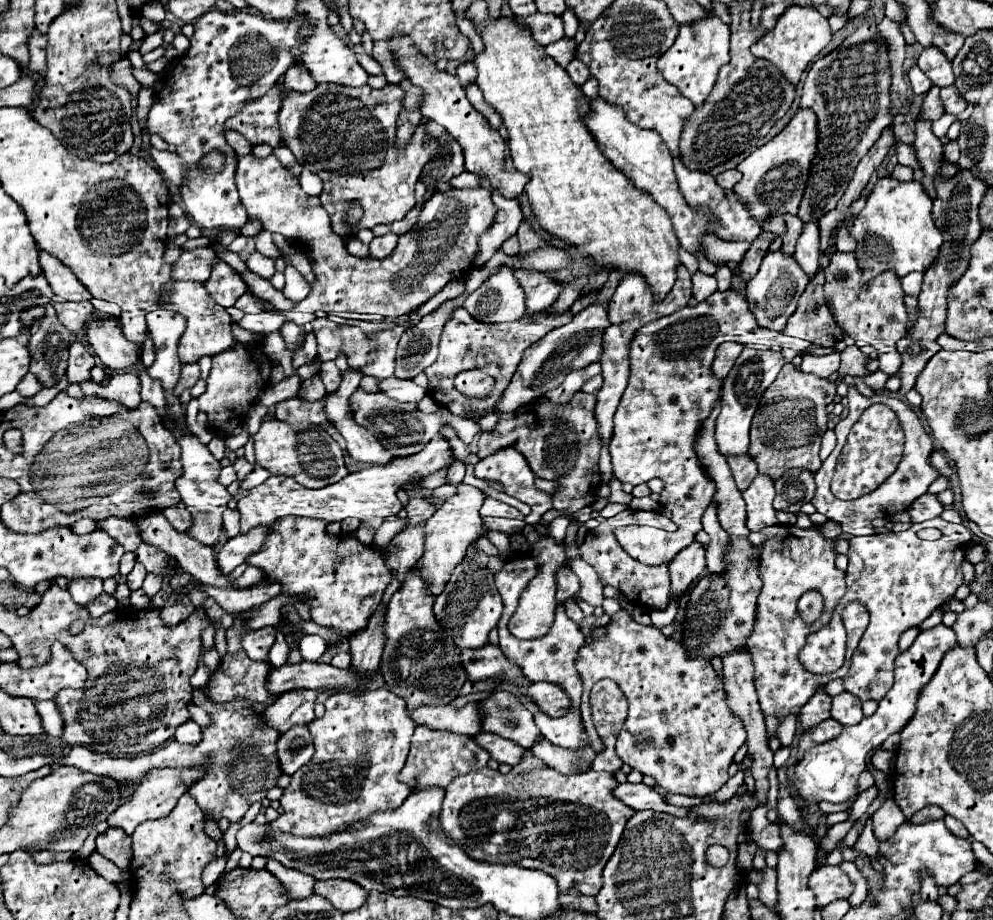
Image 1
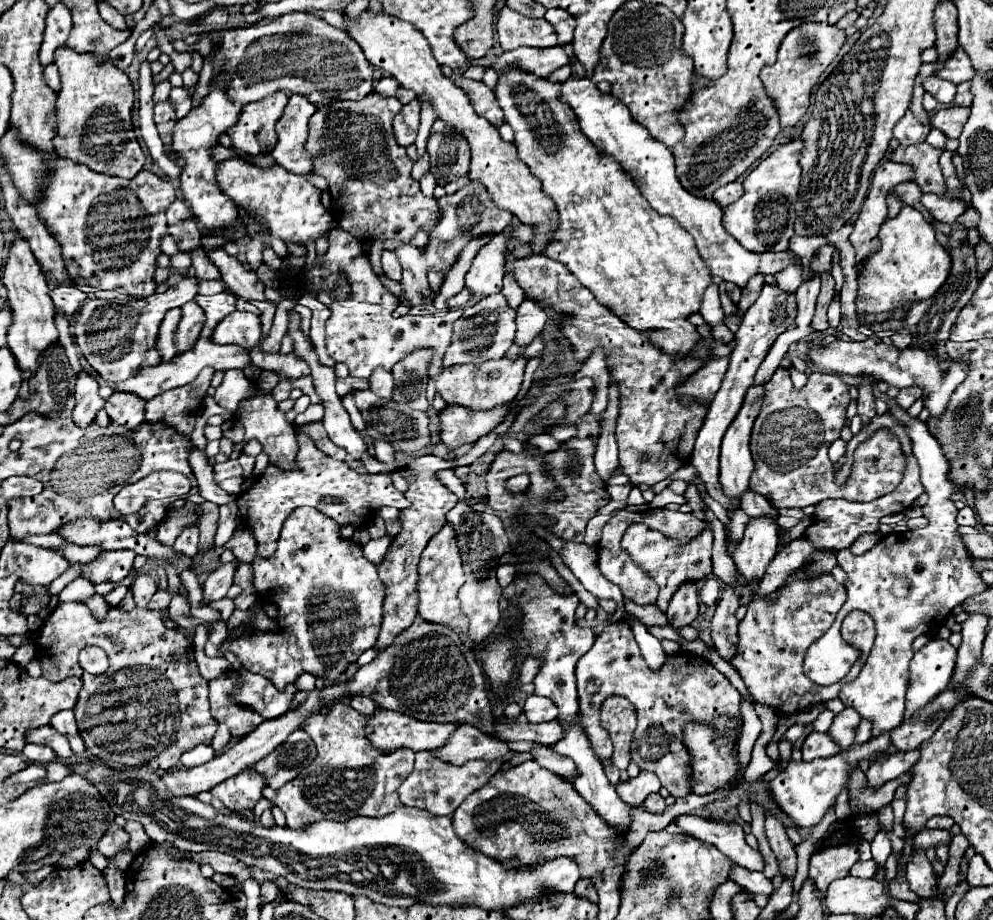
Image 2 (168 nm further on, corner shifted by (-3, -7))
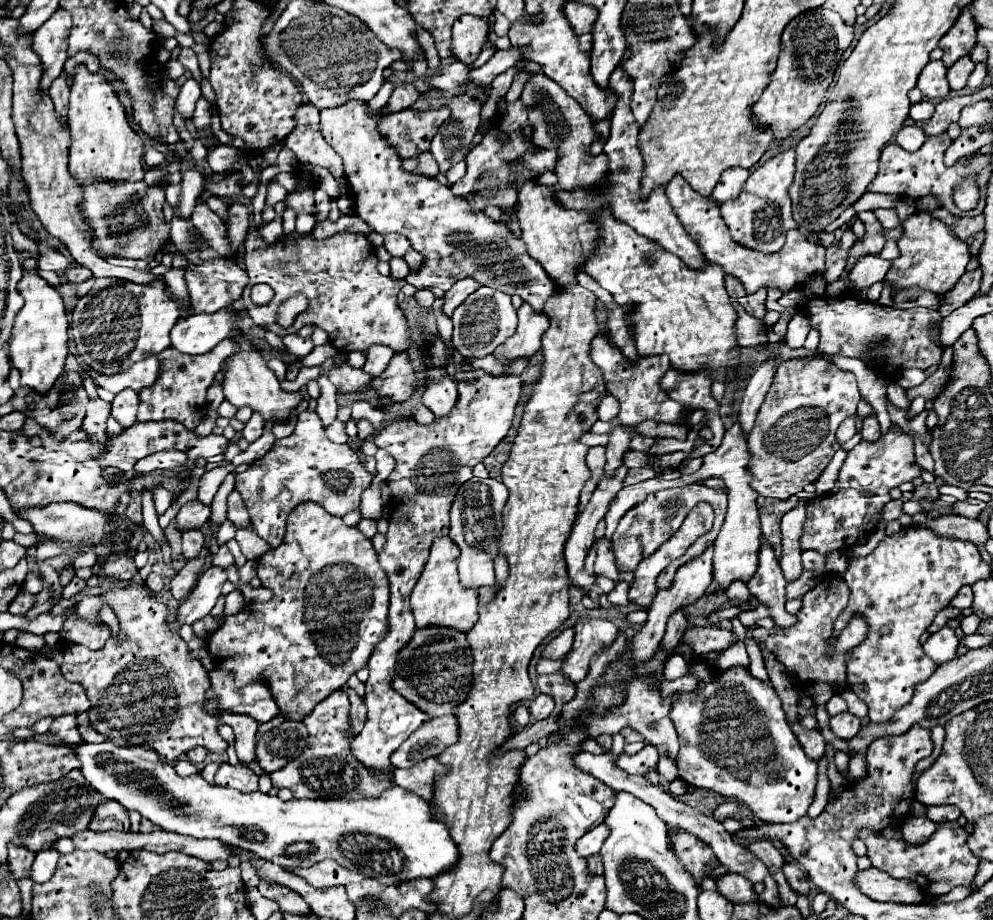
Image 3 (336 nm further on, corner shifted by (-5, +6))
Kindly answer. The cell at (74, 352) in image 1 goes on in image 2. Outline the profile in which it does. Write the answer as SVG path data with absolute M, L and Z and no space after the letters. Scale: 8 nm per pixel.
M82 372L76 380L74 398L76 398L76 408L72 412L72 420L76 422L76 426L86 428L96 420L98 410L104 408L104 400L98 394L98 382L86 372Z

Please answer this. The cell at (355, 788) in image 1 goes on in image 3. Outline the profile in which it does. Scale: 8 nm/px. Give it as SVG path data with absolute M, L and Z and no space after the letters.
M338 689L320 701L312 713L304 717L304 725L308 727L308 747L300 757L290 761L290 765L270 773L276 789L290 789L296 799L356 799L380 797L392 785L388 771L372 771L352 755L350 743L354 735L350 729L350 701L344 691Z

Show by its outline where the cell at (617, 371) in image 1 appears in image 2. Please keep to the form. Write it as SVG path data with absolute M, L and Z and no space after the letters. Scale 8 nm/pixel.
M610 384L610 402L604 412L604 422L602 422L602 432L598 438L598 448L596 448L596 472L602 478L602 482L608 482L616 470L618 470L618 446L616 446L616 418L618 418L618 386Z

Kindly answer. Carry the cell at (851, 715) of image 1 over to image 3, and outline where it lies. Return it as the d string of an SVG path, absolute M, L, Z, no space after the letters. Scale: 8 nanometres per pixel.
M848 711L838 713L838 715L834 715L834 717L830 719L830 729L832 729L832 731L836 733L836 737L840 737L840 739L852 739L852 737L860 731L860 727L862 727L862 721L860 721L856 715L848 713Z

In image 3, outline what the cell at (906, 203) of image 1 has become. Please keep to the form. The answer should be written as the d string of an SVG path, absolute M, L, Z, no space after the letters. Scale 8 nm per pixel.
M916 211L902 223L904 233L898 239L900 257L892 261L892 267L888 269L884 283L888 283L892 289L910 289L920 287L924 291L932 293L946 293L950 291L956 281L966 271L966 265L970 261L970 251L964 241L954 239L954 235L946 229L946 225L932 217L928 211Z

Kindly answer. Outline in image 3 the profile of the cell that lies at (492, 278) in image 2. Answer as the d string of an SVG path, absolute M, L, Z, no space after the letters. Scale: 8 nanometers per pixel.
M464 277L460 281L456 281L450 291L446 293L446 299L444 299L444 313L450 317L450 313L454 311L454 307L458 307L470 293L478 291L482 285L478 285L476 279L472 277Z

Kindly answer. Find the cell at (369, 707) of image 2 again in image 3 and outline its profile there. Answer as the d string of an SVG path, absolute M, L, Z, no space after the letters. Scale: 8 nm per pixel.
M348 689L346 693L348 693L350 703L352 703L352 709L350 709L352 731L354 731L354 735L358 735L358 731L362 731L362 727L364 727L364 719L366 719L366 705L364 705L364 699L362 699L354 689Z

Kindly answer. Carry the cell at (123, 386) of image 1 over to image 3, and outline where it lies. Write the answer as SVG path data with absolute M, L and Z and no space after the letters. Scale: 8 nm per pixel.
M132 389L120 391L112 401L112 417L122 425L130 427L136 423L136 411L138 411L138 393Z

